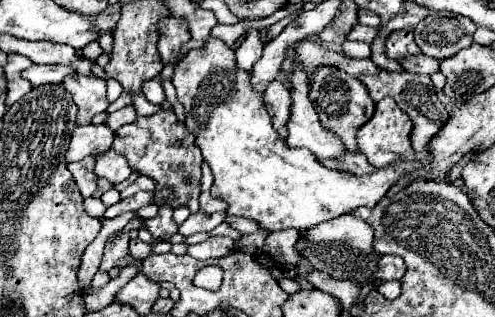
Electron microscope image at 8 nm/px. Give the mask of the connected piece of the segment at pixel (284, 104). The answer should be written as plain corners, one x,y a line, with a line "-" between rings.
275,80
265,90
265,104
271,112
271,124
275,130
287,126
287,120
291,118
291,90

